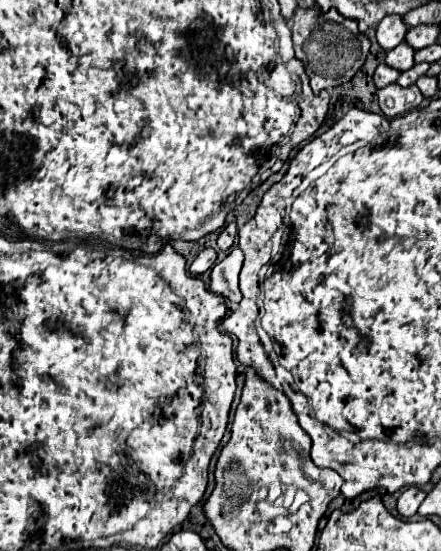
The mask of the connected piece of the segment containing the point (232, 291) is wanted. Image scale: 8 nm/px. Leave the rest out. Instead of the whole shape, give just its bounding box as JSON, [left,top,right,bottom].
[211,248,243,302]

